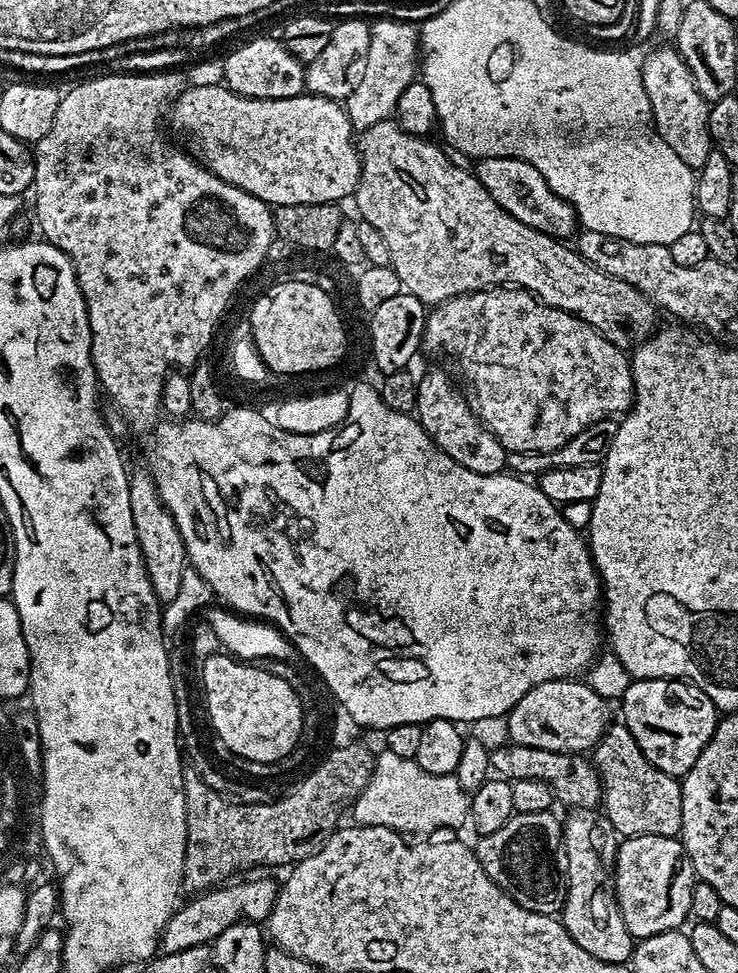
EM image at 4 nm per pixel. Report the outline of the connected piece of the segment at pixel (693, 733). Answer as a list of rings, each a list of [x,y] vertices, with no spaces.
[[[633,680],[622,697],[624,704],[623,719],[628,725],[630,734],[634,734],[634,742],[646,754],[646,758],[658,770],[662,770],[671,776],[682,778],[698,762],[698,754],[710,742],[718,723],[718,710],[714,702],[710,702],[708,695],[698,686],[694,686],[687,680]]]

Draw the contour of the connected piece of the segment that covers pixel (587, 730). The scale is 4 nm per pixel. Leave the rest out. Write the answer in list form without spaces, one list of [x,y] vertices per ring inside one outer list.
[[[580,678],[551,680],[534,686],[518,702],[506,717],[507,739],[513,744],[538,746],[538,750],[554,750],[584,754],[595,748],[608,729],[609,705],[598,694],[594,694],[587,682]]]

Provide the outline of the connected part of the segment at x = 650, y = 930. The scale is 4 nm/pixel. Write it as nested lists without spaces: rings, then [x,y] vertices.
[[[642,834],[619,841],[616,849],[616,901],[622,910],[622,922],[639,942],[654,934],[679,929],[692,911],[692,891],[698,877],[684,849],[683,840],[675,836]]]

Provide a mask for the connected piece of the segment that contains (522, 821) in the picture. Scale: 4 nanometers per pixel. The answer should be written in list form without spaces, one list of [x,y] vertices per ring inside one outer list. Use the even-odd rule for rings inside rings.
[[[549,810],[542,814],[515,813],[494,834],[480,836],[474,851],[482,870],[503,888],[518,906],[538,914],[556,916],[563,913],[568,893],[568,863],[564,857],[564,829],[561,817]]]

